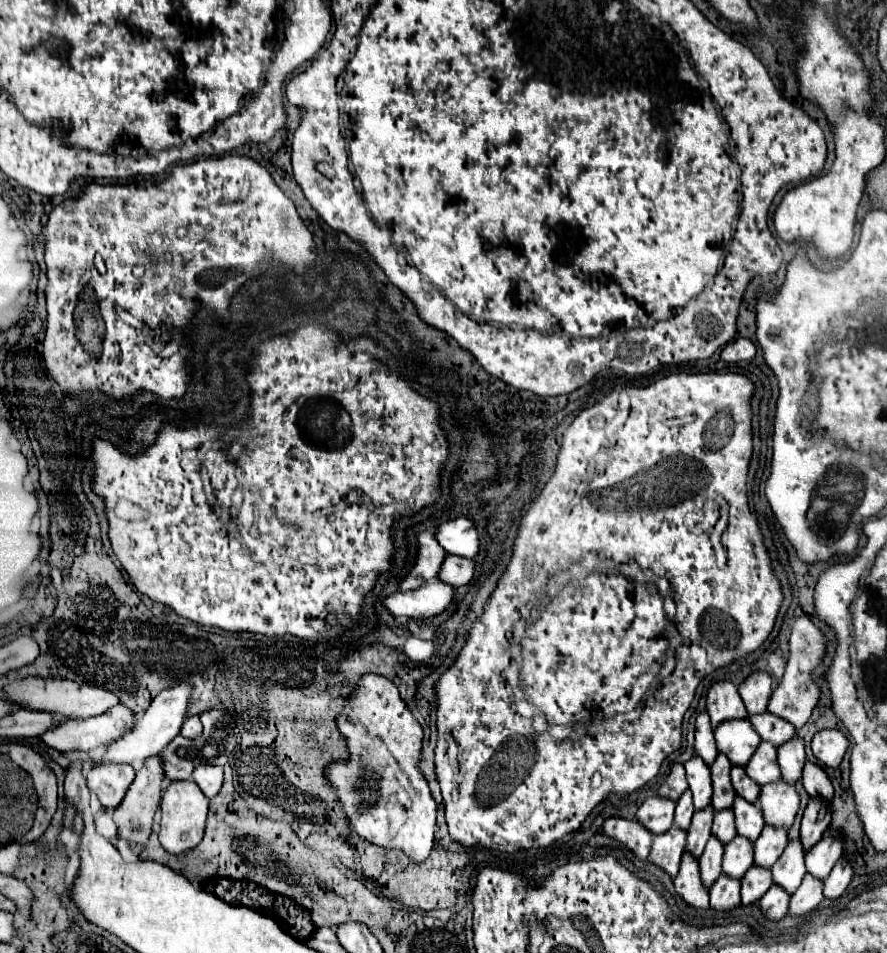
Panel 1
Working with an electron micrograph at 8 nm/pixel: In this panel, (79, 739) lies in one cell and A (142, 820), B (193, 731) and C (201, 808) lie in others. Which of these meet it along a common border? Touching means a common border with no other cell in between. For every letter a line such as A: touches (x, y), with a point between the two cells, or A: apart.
A: apart
B: apart
C: apart

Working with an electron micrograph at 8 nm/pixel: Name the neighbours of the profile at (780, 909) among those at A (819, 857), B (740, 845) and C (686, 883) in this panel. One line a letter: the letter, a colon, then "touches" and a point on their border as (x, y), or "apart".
A: apart
B: apart
C: apart

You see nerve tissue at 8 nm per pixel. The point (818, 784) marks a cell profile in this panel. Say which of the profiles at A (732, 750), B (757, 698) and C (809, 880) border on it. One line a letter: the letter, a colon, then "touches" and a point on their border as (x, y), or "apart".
A: apart
B: apart
C: apart

